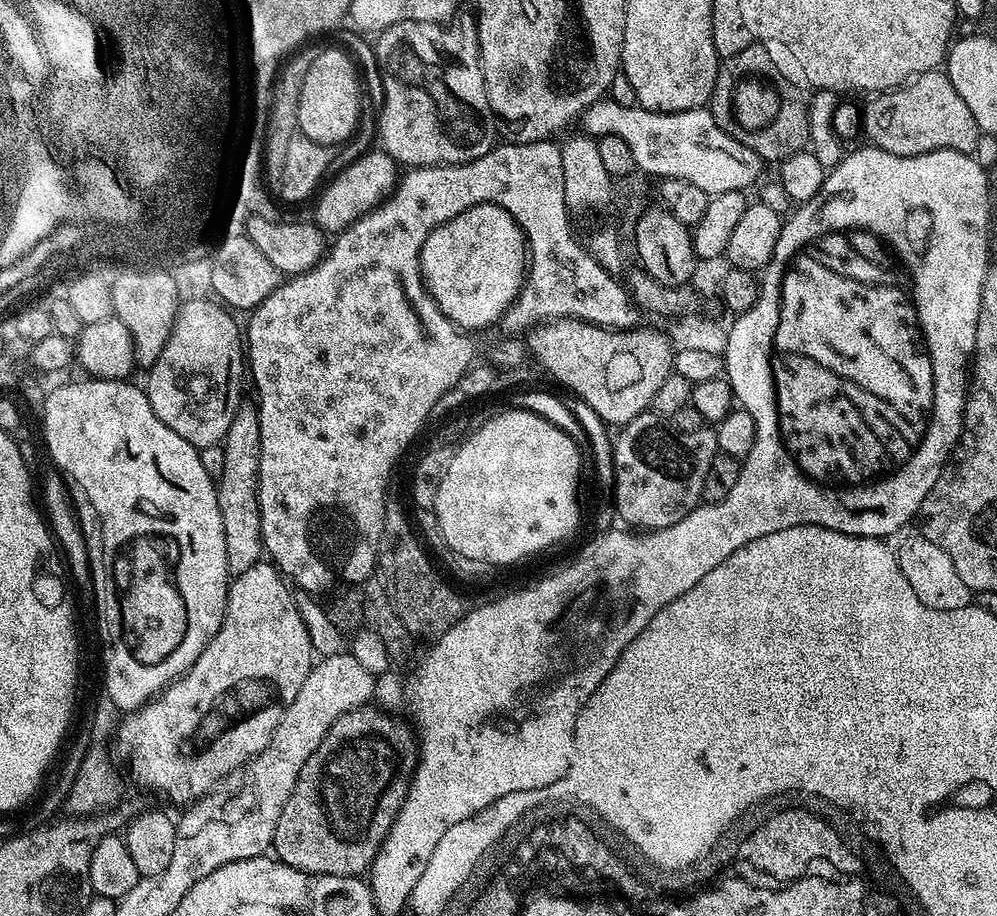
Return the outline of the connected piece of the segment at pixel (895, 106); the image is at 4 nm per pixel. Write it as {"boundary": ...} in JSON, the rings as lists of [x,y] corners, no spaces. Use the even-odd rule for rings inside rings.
{"boundary":[[[944,70],[923,72],[922,75],[892,89],[891,92],[881,92],[873,95],[869,100],[872,101],[864,108],[864,132],[872,139],[869,141],[875,147],[886,150],[890,154],[917,156],[934,150],[954,150],[972,154],[981,136],[980,128],[974,122],[974,114],[970,114],[958,90],[950,86],[950,78]]]}

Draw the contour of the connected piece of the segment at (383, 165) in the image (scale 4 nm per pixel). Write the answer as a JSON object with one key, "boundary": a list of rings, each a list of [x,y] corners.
{"boundary":[[[377,150],[358,157],[353,164],[346,165],[336,177],[334,176],[327,181],[326,187],[315,201],[317,204],[314,222],[325,234],[343,232],[355,220],[361,220],[373,208],[383,204],[398,183],[398,165],[387,152]]]}

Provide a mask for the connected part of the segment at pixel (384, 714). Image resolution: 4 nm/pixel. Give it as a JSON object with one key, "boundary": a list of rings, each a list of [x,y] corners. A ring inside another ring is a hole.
{"boundary":[[[365,706],[342,714],[330,726],[318,750],[306,758],[306,766],[302,766],[302,774],[298,774],[286,806],[282,806],[282,818],[278,818],[272,839],[276,859],[289,869],[314,875],[363,877],[371,869],[408,796],[406,778],[416,771],[418,763],[415,731],[400,718],[379,706]]]}

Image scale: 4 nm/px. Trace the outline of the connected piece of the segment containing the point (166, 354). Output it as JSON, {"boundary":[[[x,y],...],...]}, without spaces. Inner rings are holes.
{"boundary":[[[185,299],[180,305],[174,330],[162,354],[158,354],[158,358],[146,372],[146,391],[154,414],[158,414],[158,418],[162,418],[162,422],[166,422],[166,426],[170,426],[174,434],[182,434],[182,438],[186,438],[186,442],[190,442],[195,448],[208,448],[223,441],[226,430],[230,430],[230,422],[234,422],[238,403],[237,397],[232,397],[232,387],[246,380],[246,344],[242,339],[241,325],[239,328],[231,315],[235,316],[215,299]]]}

